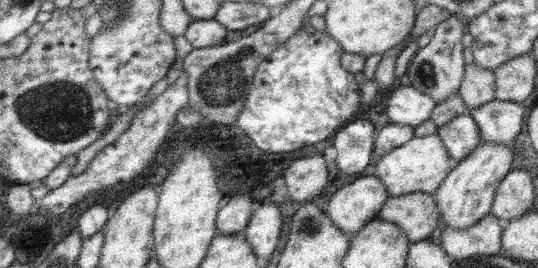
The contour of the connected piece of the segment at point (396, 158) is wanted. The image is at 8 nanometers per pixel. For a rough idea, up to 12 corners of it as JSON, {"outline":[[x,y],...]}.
{"outline":[[437,134],[380,156],[374,175],[391,196],[433,194],[450,171]]}

